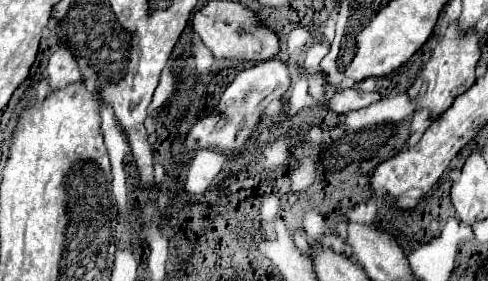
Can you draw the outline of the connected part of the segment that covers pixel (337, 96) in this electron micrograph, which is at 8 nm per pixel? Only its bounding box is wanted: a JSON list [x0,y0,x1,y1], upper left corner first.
[327,86,383,114]

